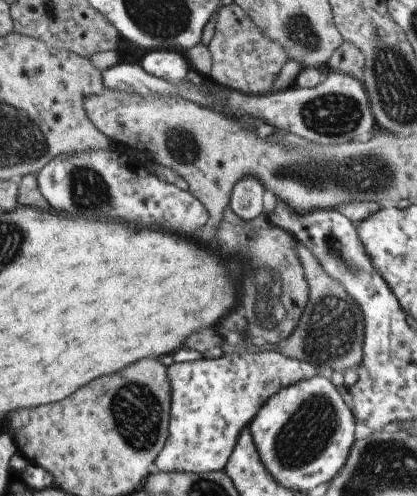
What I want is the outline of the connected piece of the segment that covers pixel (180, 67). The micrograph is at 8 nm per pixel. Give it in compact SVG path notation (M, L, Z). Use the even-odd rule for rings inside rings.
M155 49L141 57L138 65L148 75L175 84L184 79L186 73L190 71L190 65L182 52L171 49Z

